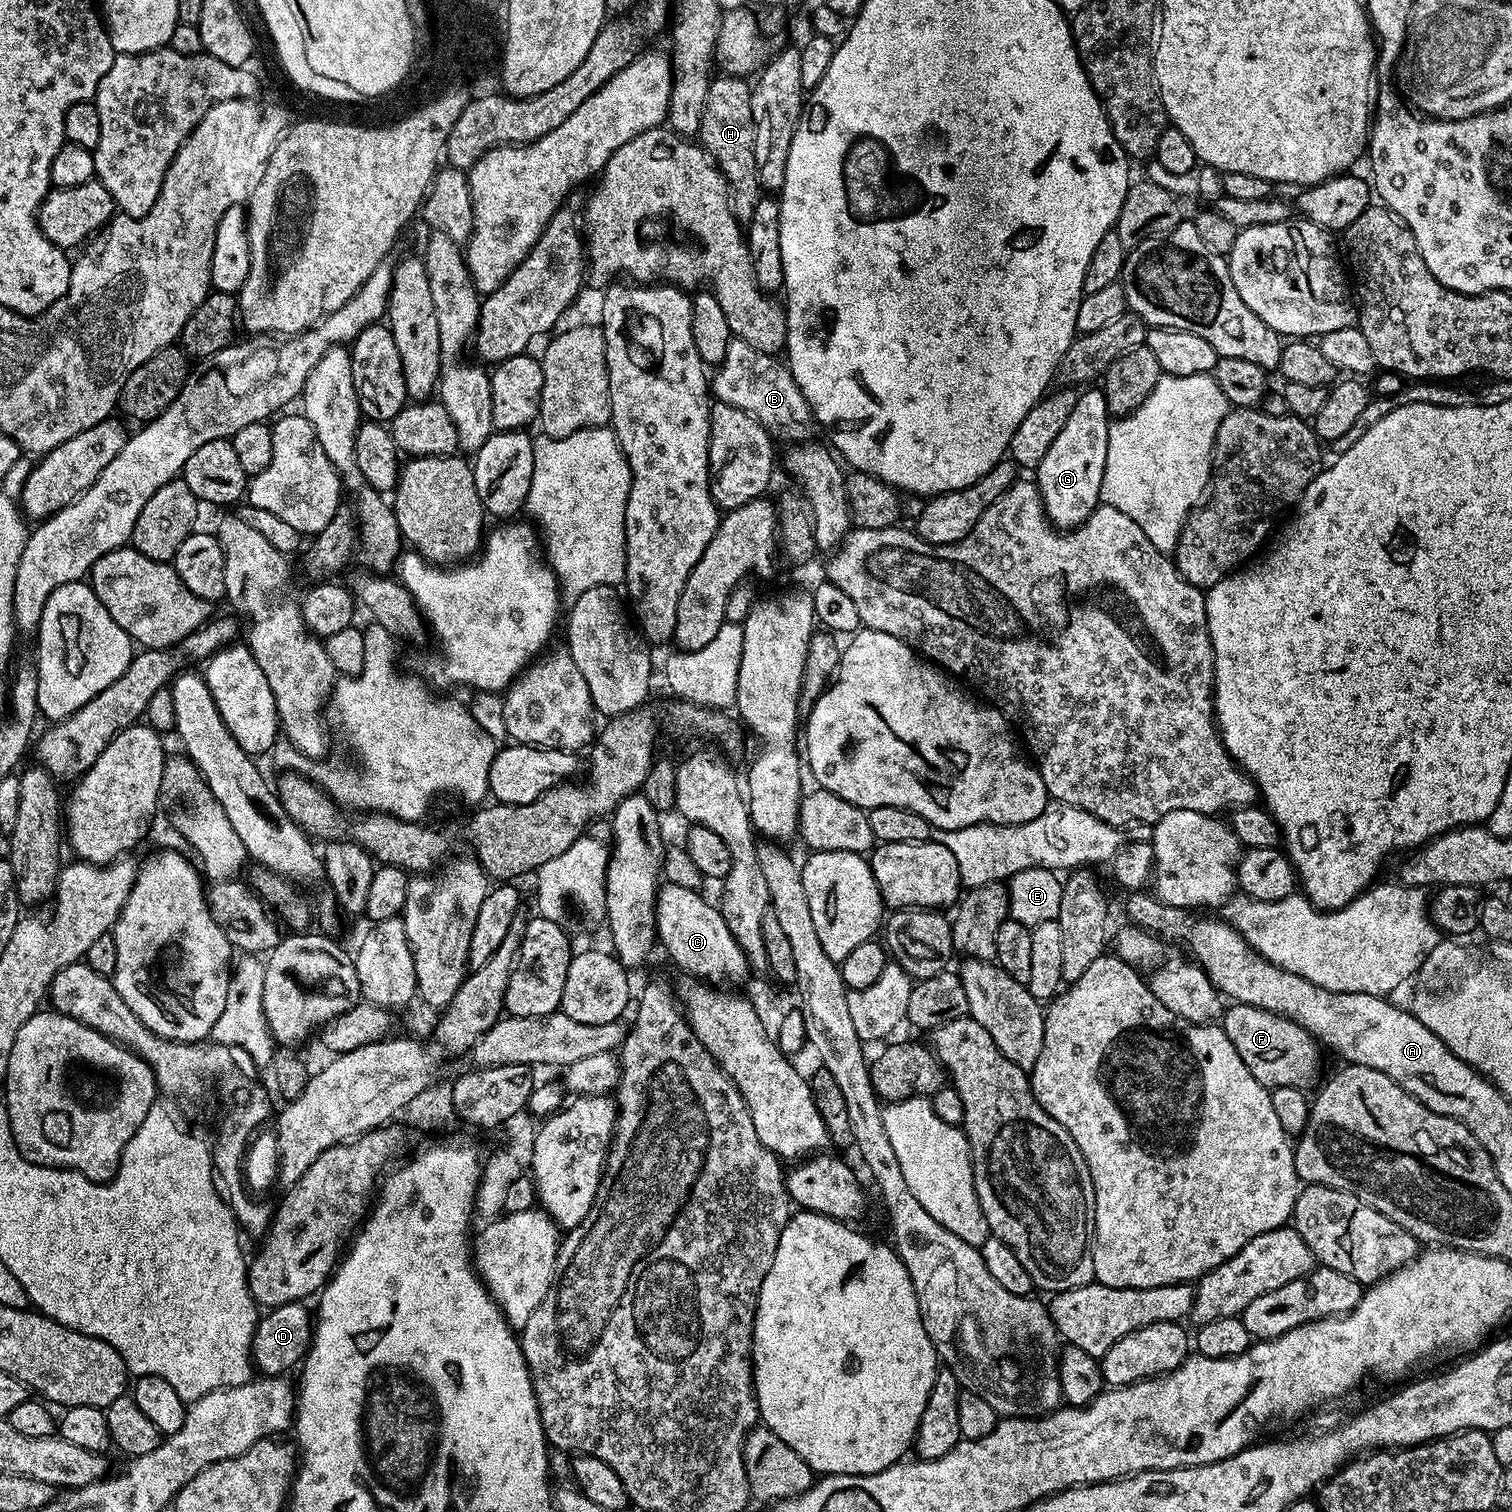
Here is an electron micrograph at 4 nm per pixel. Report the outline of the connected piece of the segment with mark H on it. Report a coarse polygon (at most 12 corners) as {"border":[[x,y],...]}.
{"border":[[717,75],[699,143],[747,222],[762,189],[754,166],[752,84]]}

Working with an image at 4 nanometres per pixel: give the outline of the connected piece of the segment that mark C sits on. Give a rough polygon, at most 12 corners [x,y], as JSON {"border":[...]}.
{"border":[[661,883],[659,947],[689,977],[750,976],[719,907]]}

